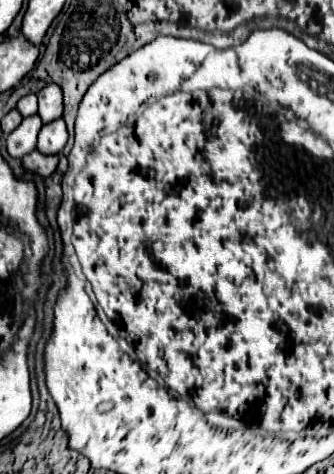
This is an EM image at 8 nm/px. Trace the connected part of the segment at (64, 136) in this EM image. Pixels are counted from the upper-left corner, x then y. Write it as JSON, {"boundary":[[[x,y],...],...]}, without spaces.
{"boundary":[[[54,119],[46,123],[38,133],[38,149],[44,153],[60,153],[68,141],[68,131],[64,119]]]}

